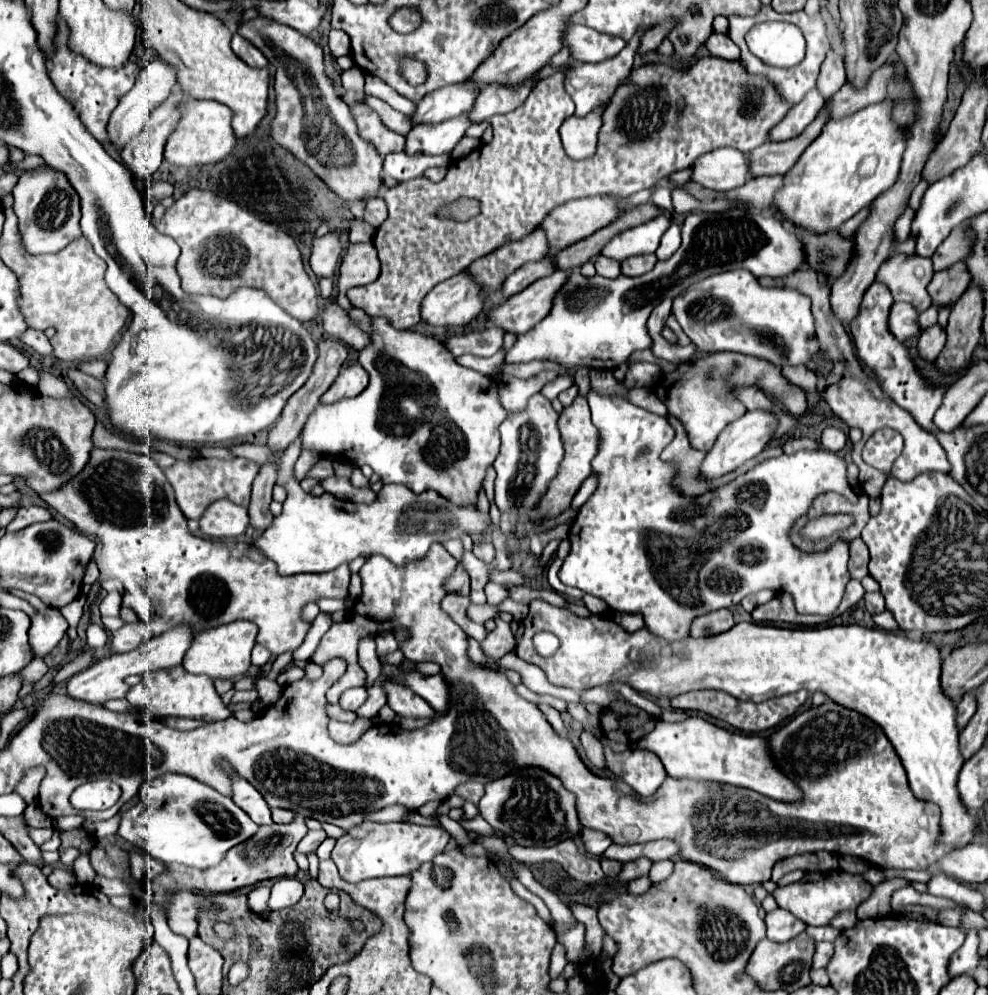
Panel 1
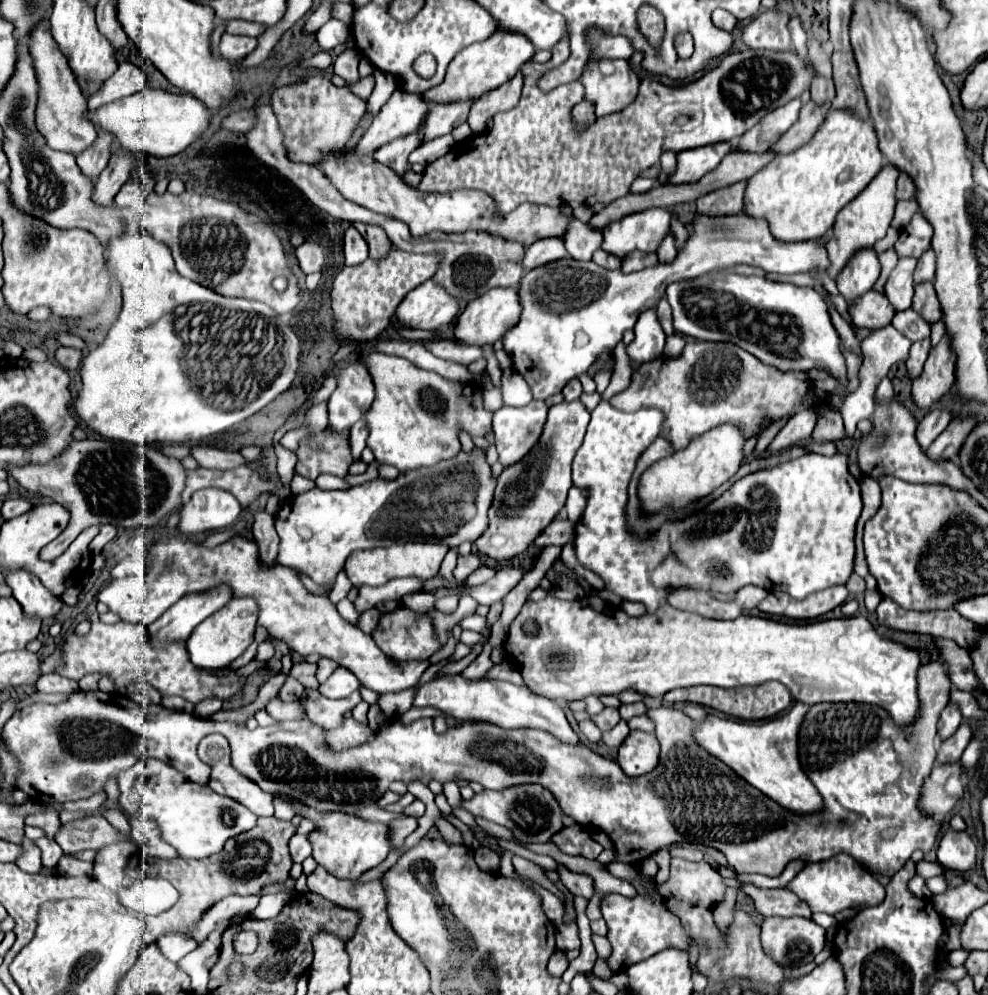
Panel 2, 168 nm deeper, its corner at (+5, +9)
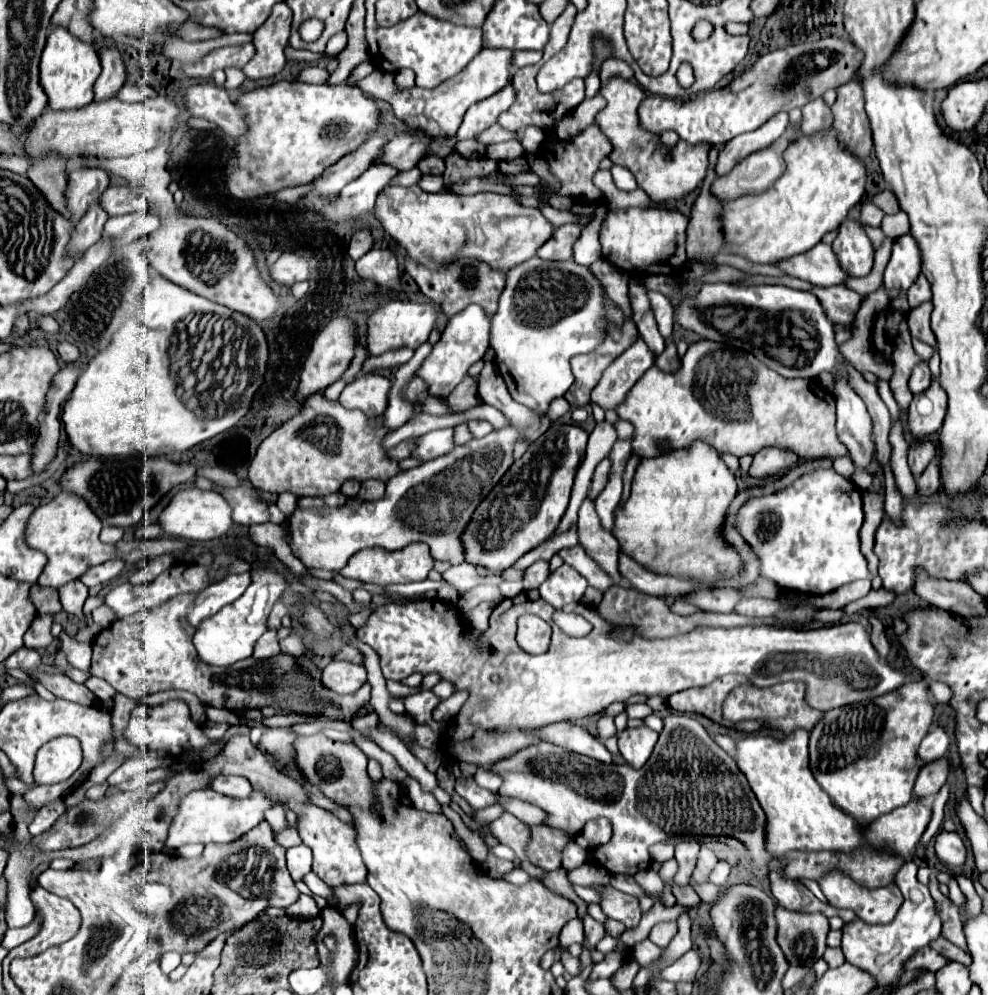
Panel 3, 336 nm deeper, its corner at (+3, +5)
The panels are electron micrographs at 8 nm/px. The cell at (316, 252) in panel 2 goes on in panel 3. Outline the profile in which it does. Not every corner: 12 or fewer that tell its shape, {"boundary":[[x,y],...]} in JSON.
{"boundary":[[284,251],[268,267],[270,281],[294,285],[308,279],[308,261]]}

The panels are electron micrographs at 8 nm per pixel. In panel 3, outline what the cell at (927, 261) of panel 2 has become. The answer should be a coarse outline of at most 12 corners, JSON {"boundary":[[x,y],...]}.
{"boundary":[[918,277],[908,289],[910,309],[930,301],[930,283]]}

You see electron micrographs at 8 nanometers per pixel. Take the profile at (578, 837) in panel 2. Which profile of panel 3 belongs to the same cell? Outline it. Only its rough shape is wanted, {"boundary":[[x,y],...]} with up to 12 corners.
{"boundary":[[528,825],[528,861],[544,871],[560,867],[574,841],[564,831]]}

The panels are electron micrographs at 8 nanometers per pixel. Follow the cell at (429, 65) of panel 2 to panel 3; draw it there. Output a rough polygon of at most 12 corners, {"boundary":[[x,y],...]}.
{"boundary":[[402,69],[396,73],[400,89],[414,85],[414,71]]}

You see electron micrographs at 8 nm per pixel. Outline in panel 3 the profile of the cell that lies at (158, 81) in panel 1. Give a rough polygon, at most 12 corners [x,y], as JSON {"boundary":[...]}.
{"boundary":[[104,169],[68,173],[72,223],[108,187]]}

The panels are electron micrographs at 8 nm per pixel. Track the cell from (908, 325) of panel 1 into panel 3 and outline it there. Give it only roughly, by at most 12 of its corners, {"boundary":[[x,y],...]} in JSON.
{"boundary":[[846,285],[812,287],[828,319],[850,325],[862,297]]}

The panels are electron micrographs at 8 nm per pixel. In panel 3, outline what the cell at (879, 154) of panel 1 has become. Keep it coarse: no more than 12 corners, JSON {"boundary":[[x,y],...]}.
{"boundary":[[834,129],[802,135],[766,191],[720,209],[732,255],[806,253],[860,203]]}

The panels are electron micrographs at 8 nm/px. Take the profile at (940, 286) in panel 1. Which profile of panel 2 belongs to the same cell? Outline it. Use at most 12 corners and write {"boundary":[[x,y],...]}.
{"boundary":[[932,281],[916,285],[912,309],[930,323],[942,319]]}

